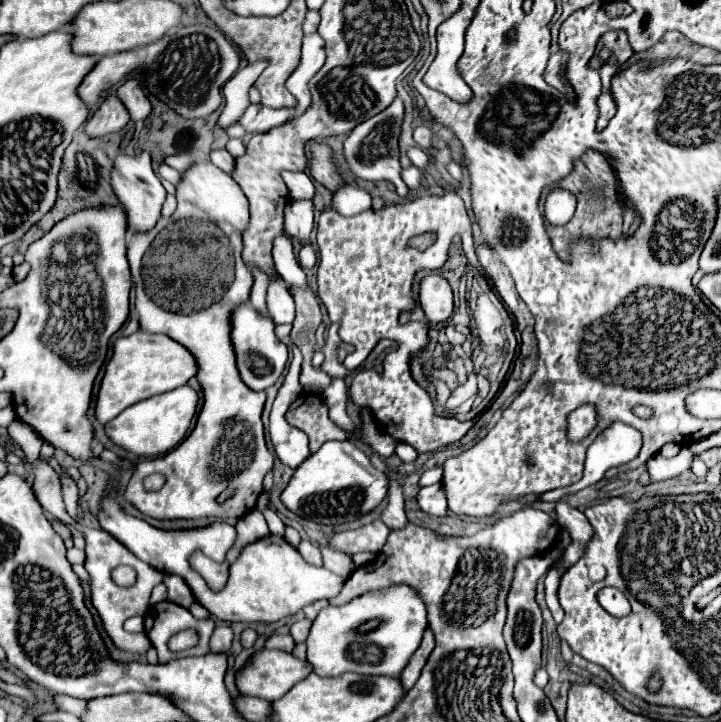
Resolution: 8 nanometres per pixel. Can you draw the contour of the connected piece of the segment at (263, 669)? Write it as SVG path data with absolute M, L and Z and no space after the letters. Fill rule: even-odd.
M262 649L262 651L256 651L240 671L236 671L236 687L242 695L252 695L252 697L276 701L286 691L290 691L292 685L302 681L304 675L308 675L310 671L312 671L312 665L308 661L296 659L292 653Z

